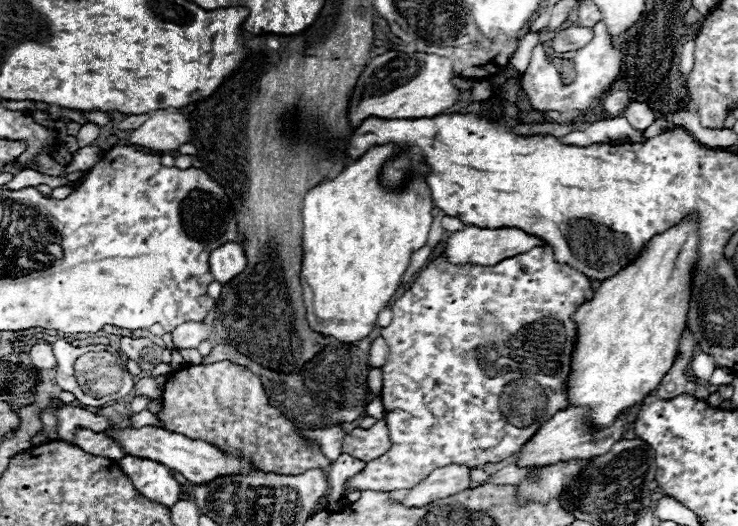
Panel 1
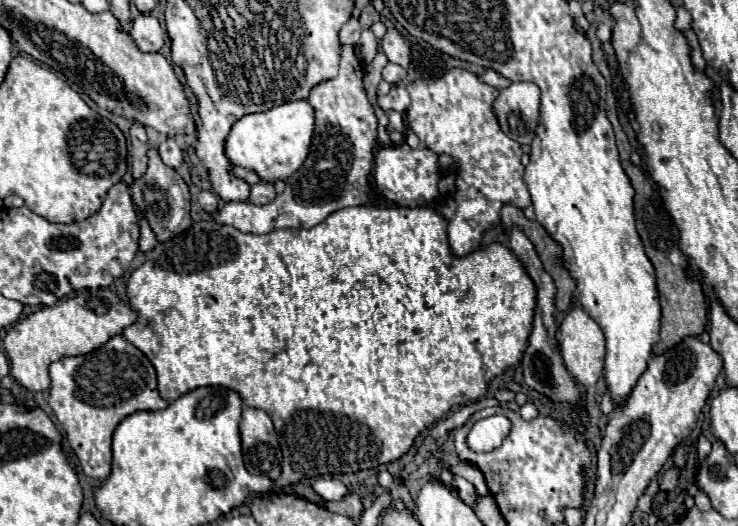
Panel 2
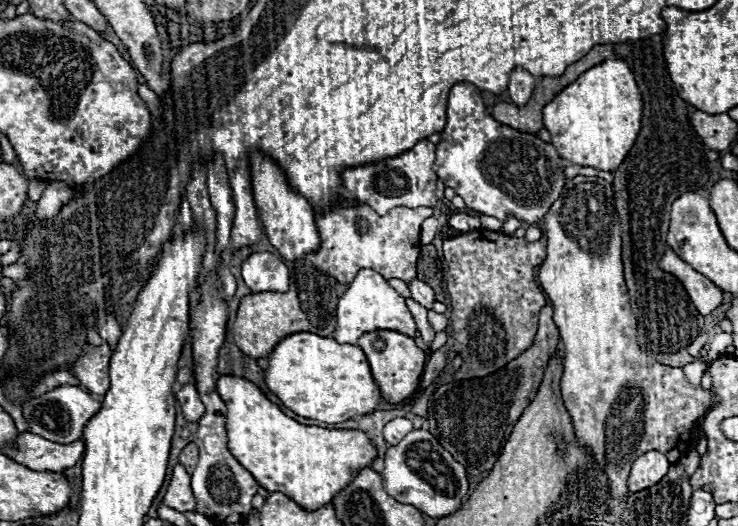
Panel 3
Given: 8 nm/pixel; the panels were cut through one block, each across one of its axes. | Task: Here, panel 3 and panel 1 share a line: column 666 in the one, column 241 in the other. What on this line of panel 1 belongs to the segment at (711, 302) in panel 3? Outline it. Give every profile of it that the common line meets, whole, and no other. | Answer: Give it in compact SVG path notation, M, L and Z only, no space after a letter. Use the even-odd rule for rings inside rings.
M224 244L210 254L210 270L214 280L218 280L220 284L226 284L226 280L238 276L238 272L246 268L246 262L248 260L244 256L244 250L238 244Z

